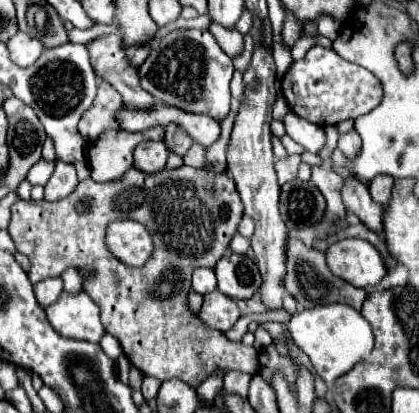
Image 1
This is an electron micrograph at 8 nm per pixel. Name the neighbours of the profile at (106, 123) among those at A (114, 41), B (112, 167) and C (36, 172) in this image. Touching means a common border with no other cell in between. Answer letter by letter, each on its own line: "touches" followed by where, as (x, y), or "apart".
A: touches (115, 89)
B: touches (107, 130)
C: apart

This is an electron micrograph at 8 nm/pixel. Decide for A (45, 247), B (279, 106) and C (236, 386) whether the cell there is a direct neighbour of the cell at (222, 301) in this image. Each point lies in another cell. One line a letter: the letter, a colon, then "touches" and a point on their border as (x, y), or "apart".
A: touches (207, 326)
B: apart
C: apart

